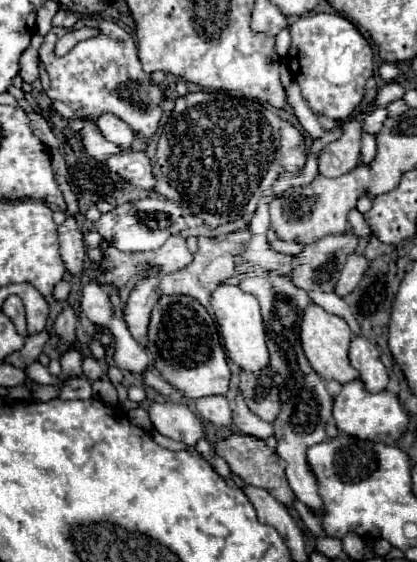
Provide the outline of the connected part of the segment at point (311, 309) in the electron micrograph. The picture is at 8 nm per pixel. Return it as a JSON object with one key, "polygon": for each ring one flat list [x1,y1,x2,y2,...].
{"polygon":[[309,304,305,308,303,318,301,318,301,344,303,344,303,352,305,352,311,368,321,378,325,378,327,382,329,380,337,380,339,384,347,384,347,382,353,382,353,380,359,378,359,372,349,364,349,358,347,358,351,338,353,336,351,336,351,330,349,330,347,322,341,320,339,316,325,312,317,304]]}

